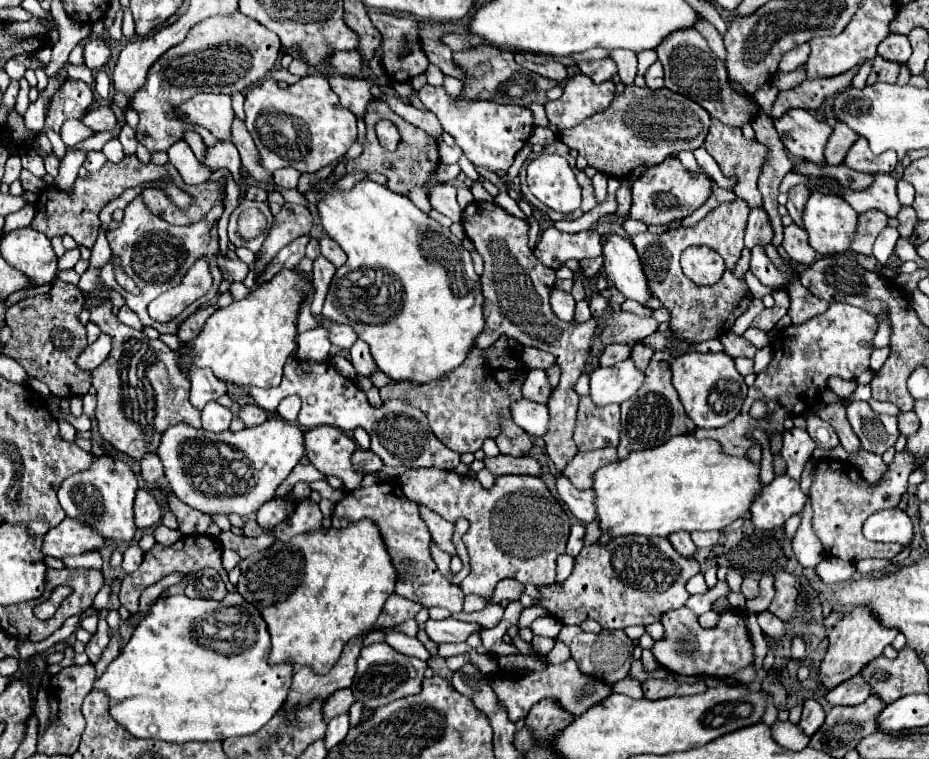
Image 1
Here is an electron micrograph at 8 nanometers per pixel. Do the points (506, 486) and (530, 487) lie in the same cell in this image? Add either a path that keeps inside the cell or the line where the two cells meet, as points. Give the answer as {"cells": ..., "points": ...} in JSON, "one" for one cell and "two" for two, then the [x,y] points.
{"cells":"one","points":[[519,485]]}

